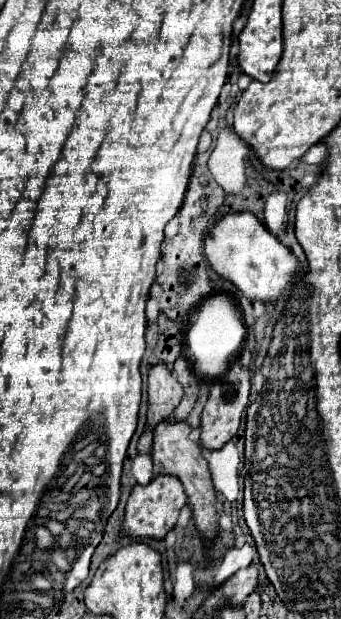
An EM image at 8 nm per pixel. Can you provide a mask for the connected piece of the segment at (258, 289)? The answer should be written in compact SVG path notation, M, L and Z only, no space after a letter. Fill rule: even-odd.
M249 211L223 215L207 235L207 259L217 275L231 281L245 297L261 303L275 301L299 273L295 255Z

